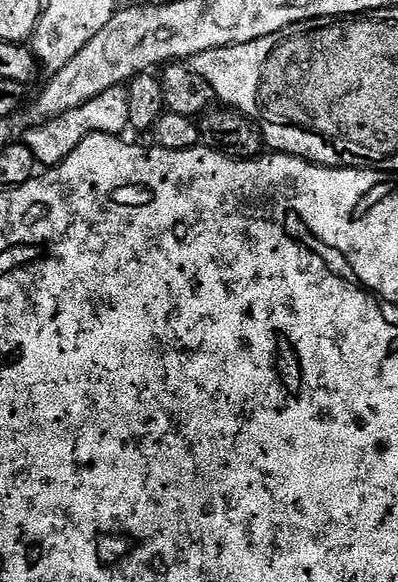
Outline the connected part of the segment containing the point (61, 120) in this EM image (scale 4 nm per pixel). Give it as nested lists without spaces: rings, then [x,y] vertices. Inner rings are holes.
[[[112,91],[97,95],[89,103],[85,103],[76,109],[70,109],[60,117],[44,120],[43,125],[37,125],[21,137],[22,144],[27,145],[33,151],[36,162],[43,167],[59,165],[78,147],[91,133],[110,133],[123,135],[128,132],[131,123],[131,99],[126,92]]]

